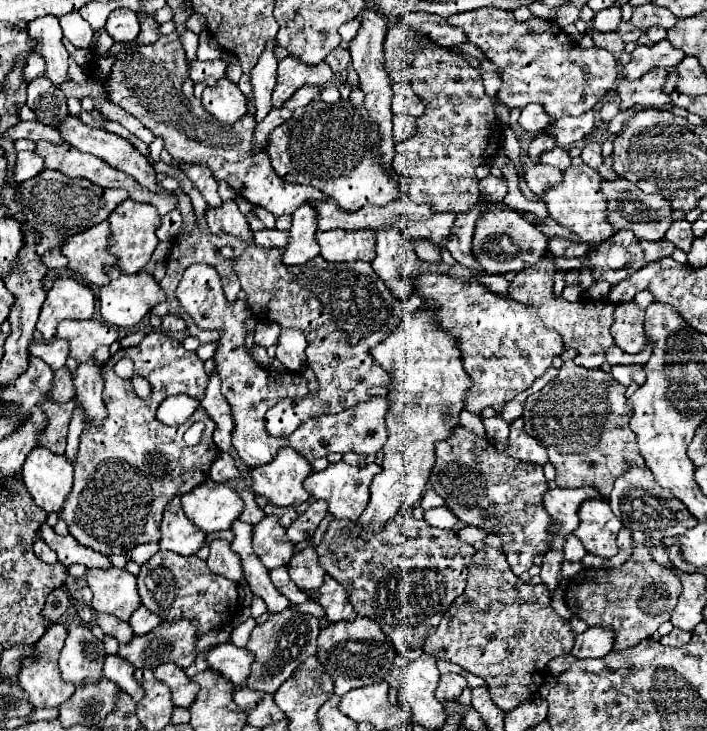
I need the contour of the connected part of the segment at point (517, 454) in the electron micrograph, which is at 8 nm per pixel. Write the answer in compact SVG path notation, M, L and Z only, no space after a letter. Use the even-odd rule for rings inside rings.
M518 418L510 426L510 436L508 436L508 448L506 454L510 458L516 458L520 462L534 462L534 464L546 464L548 456L546 450L524 432L524 420Z

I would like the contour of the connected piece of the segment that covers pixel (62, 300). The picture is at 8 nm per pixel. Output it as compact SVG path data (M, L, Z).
M58 278L54 282L54 286L48 290L46 302L42 306L42 312L40 312L40 318L36 324L36 330L42 332L44 340L52 340L58 322L62 322L66 318L68 320L90 320L94 316L94 302L96 302L94 292L86 284L72 280L72 278Z

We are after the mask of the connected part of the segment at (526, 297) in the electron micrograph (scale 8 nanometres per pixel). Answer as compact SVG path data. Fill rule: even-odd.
M542 258L542 262L520 270L512 284L510 284L510 298L514 298L516 302L522 304L530 304L538 310L538 316L544 320L544 324L548 328L554 328L562 338L564 338L564 346L566 348L574 348L578 350L578 356L574 358L574 362L578 366L586 366L586 368L602 368L604 364L604 356L606 350L610 346L614 346L614 338L610 334L610 326L612 326L612 312L614 312L614 304L606 302L606 300L594 300L594 298L582 298L578 302L568 302L562 296L554 294L554 274L556 274L556 264L548 258Z

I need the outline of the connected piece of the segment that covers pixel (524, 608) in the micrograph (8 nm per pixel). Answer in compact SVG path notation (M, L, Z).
M484 548L474 554L464 594L452 602L450 610L444 614L436 632L426 638L424 652L438 660L450 660L462 666L464 670L472 672L474 676L484 678L486 684L490 686L492 700L502 710L514 710L534 692L538 692L538 688L544 682L546 664L556 656L568 654L570 646L574 646L574 638L576 632L550 606L550 592L546 590L546 586L522 582L518 576L512 574L502 550Z

